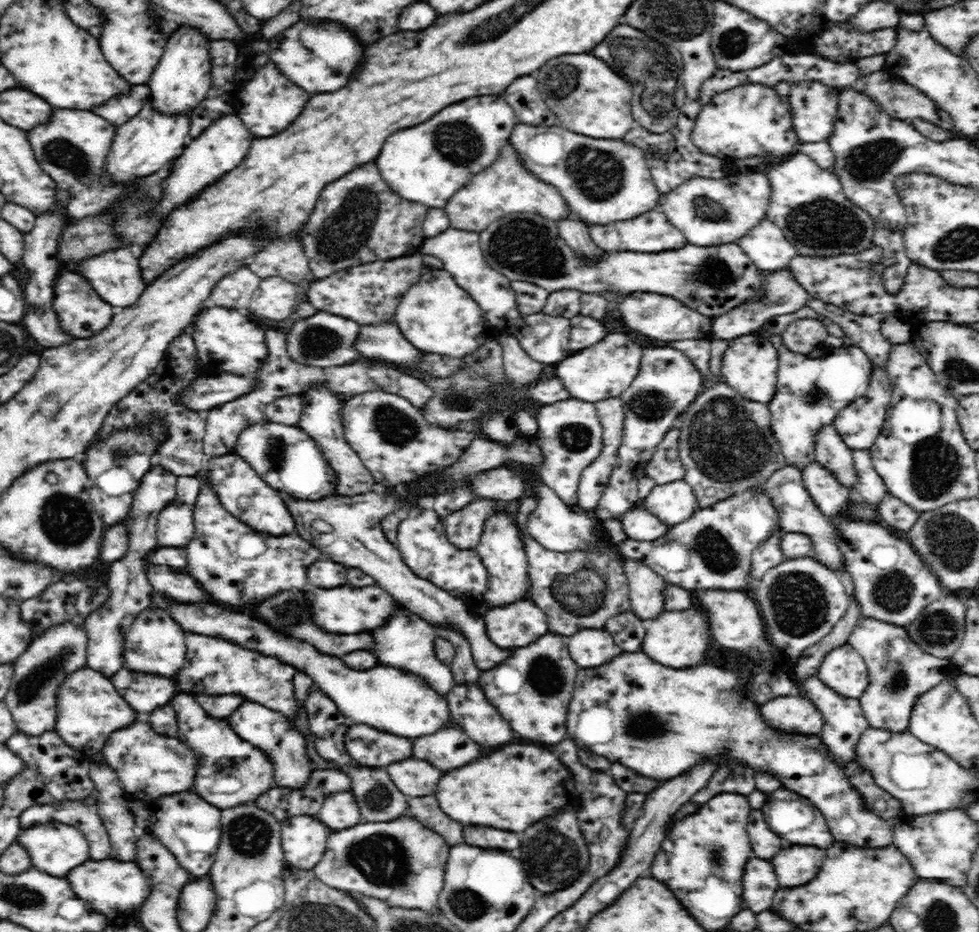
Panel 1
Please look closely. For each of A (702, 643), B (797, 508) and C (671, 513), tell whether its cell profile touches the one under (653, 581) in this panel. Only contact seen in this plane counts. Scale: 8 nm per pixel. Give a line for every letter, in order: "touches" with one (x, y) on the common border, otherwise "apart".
A: touches (652, 618)
B: apart
C: apart

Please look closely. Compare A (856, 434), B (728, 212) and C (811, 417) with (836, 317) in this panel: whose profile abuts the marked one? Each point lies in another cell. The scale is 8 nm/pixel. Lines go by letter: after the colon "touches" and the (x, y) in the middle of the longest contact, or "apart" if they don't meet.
A: touches (881, 369)
B: apart
C: touches (865, 354)

